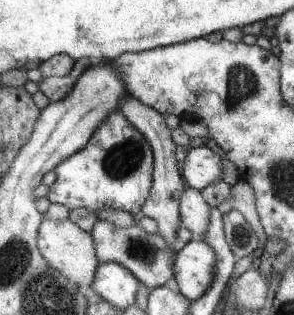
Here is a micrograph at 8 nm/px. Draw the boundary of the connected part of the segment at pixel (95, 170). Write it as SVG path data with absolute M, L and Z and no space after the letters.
M119 111L103 120L87 144L58 164L56 180L49 186L47 199L73 210L86 208L91 212L111 208L137 214L153 186L154 158L148 140Z

